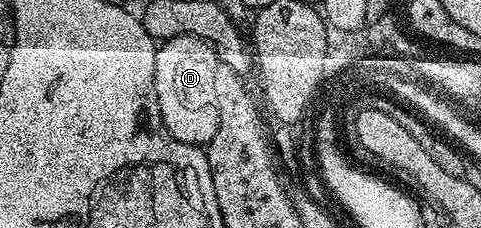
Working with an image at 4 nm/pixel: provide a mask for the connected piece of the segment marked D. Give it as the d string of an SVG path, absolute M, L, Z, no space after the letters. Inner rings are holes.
M195 36L168 38L157 45L154 75L156 102L166 129L178 139L189 141L197 138L207 142L214 135L217 126L214 81L218 64L218 56L212 46Z

